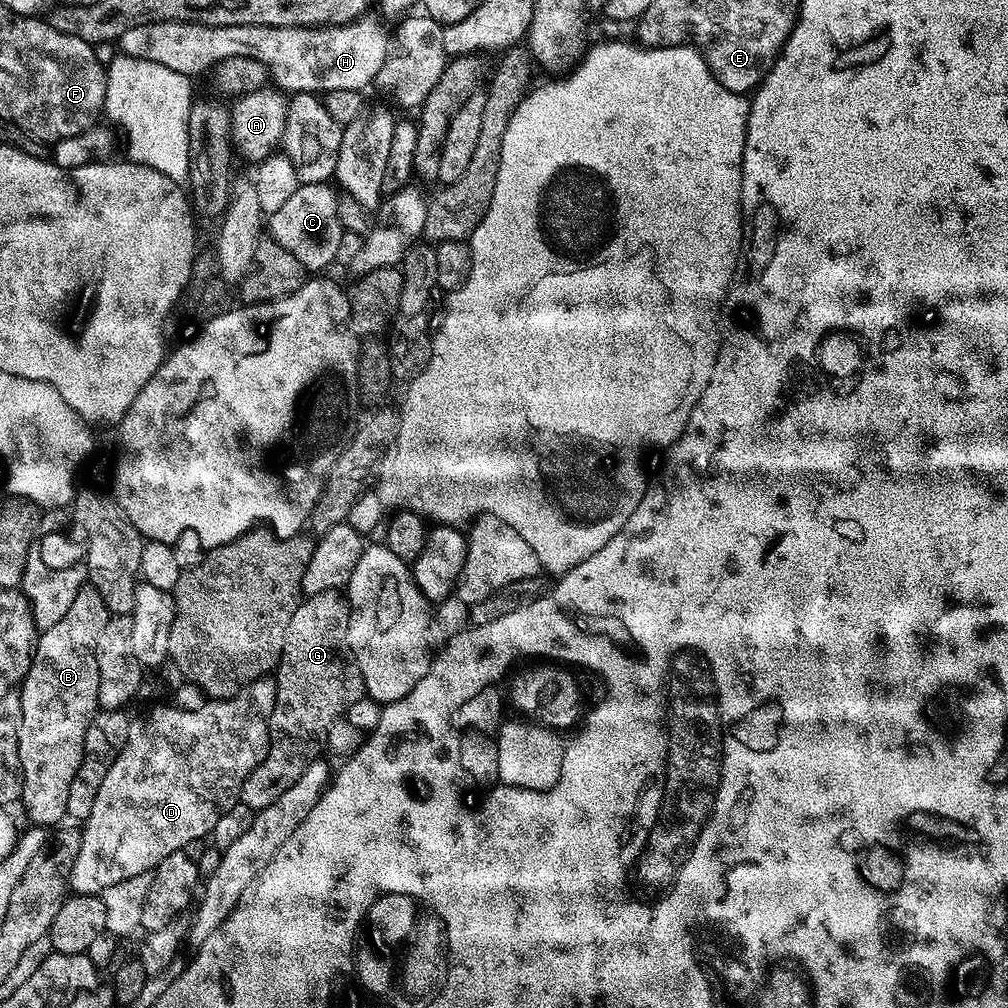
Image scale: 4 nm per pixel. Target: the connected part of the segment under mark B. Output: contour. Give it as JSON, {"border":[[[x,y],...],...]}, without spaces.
{"border":[[[80,588],[66,615],[39,633],[32,665],[24,683],[19,685],[22,702],[22,726],[18,726],[19,803],[24,804],[24,812],[33,825],[56,826],[68,815],[66,801],[70,782],[74,782],[74,774],[78,774],[78,766],[82,766],[86,730],[90,730],[100,708],[96,640],[101,637],[109,615],[106,602],[102,602],[102,594],[96,588]]]}

